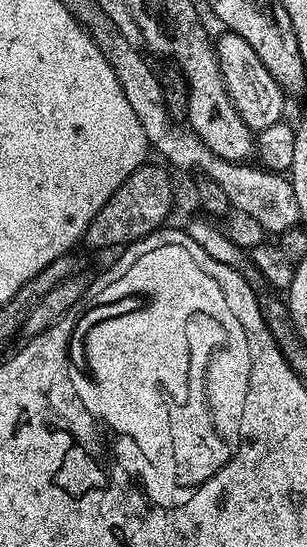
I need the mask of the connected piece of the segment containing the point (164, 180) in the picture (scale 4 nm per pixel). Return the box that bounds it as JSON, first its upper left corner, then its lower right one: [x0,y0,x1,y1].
[86,161,172,249]

